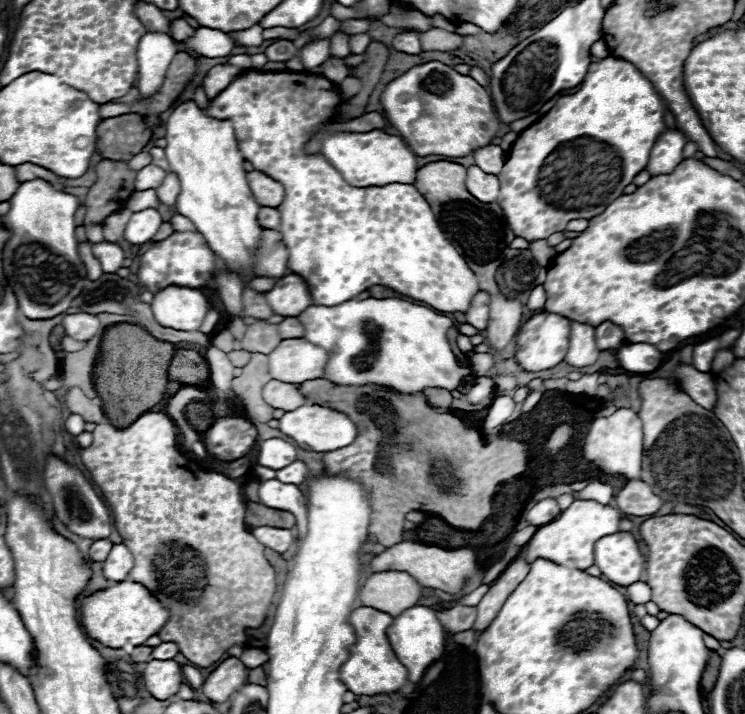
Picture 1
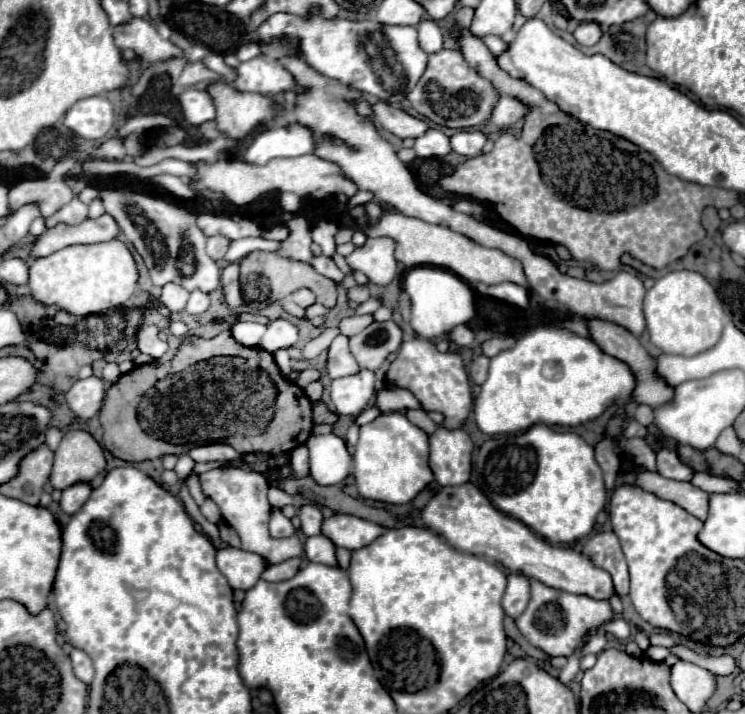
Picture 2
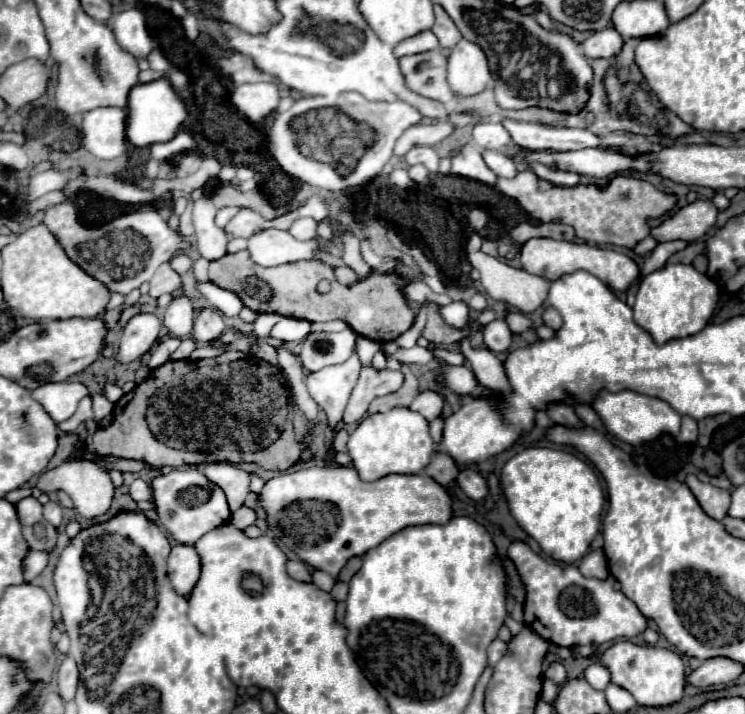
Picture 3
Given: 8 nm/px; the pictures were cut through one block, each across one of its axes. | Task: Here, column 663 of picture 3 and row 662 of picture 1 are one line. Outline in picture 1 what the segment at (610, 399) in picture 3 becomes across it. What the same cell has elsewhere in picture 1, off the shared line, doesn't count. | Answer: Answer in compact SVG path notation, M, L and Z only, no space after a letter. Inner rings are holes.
M412 606L404 610L398 618L394 618L394 624L386 630L386 634L398 660L406 664L410 682L418 682L424 672L444 654L444 630L436 618L436 612L428 606Z

